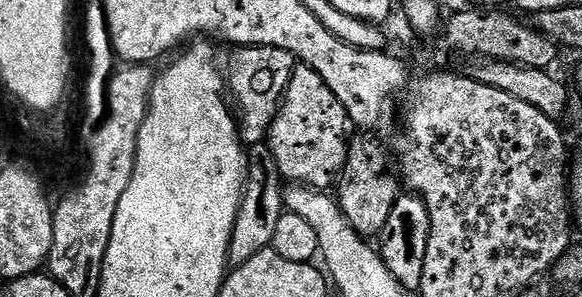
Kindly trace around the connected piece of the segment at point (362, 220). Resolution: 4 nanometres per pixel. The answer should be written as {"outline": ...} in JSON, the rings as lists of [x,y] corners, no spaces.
{"outline":[[[351,138],[346,153],[346,170],[342,172],[336,184],[336,198],[342,207],[344,217],[363,237],[381,236],[384,225],[388,221],[388,213],[392,213],[392,205],[396,205],[400,194],[400,179],[397,174],[390,175],[386,167],[382,167],[382,151],[373,147],[366,139]]]}

